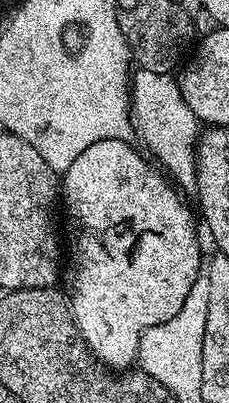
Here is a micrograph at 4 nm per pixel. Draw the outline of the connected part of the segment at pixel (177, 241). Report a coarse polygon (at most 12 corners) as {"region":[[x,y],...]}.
{"region":[[103,139],[62,172],[70,306],[108,369],[137,362],[202,274],[159,166]]}

